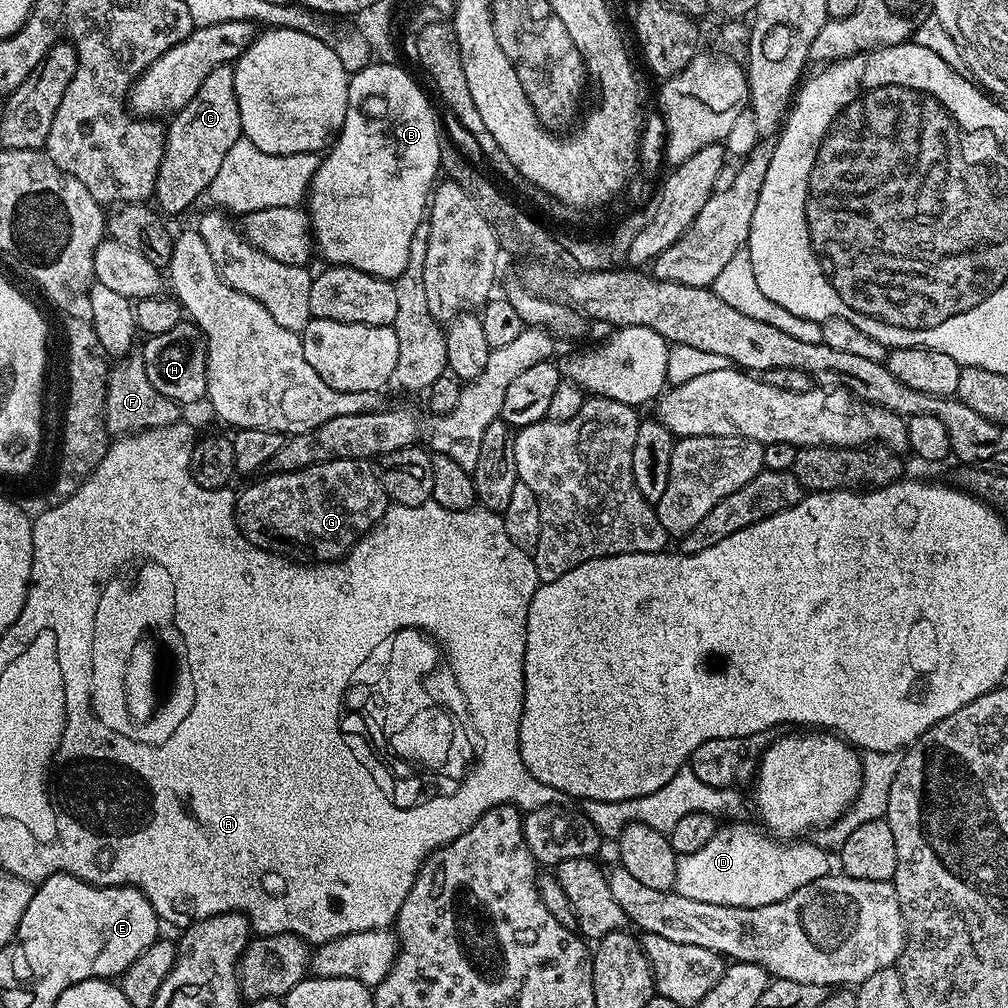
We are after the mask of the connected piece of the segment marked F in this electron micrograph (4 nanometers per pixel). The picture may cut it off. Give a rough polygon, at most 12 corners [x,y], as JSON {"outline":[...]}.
{"outline":[[144,358],[108,374],[104,426],[119,438],[170,426],[181,405],[158,394]]}

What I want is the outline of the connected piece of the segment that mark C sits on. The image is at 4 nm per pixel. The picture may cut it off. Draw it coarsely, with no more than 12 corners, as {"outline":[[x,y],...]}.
{"outline":[[232,64],[171,117],[154,193],[161,213],[207,193],[242,139]]}

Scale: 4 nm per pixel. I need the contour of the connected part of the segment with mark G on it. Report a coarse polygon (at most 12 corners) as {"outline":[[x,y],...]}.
{"outline":[[366,460],[254,481],[240,535],[340,559],[390,503]]}

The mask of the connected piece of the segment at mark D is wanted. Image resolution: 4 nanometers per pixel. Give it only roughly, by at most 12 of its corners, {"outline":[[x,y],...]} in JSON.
{"outline":[[717,827],[677,859],[674,891],[757,908],[829,875],[804,838]]}

